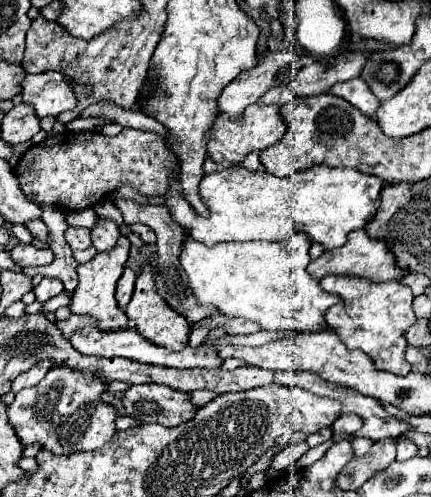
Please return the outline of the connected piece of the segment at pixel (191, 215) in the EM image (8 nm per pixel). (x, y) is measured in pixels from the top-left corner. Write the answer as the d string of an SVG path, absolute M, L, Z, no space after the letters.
M233 165L219 173L209 173L201 179L203 203L211 211L209 217L199 217L199 213L185 203L183 189L179 187L177 171L171 173L171 189L165 197L165 205L171 211L175 223L179 223L189 237L205 245L217 245L223 241L285 241L293 231L303 231L311 241L321 243L325 249L337 249L347 241L347 235L355 229L367 225L373 219L379 203L379 191L383 189L383 181L375 175L365 175L355 169L331 169L325 165L311 167L311 171L297 171L291 177L275 177L265 171L249 171L241 165Z

